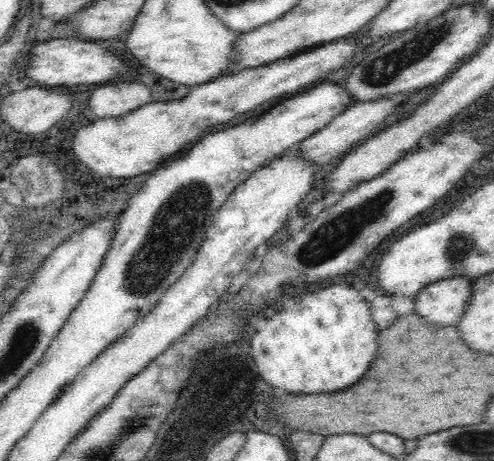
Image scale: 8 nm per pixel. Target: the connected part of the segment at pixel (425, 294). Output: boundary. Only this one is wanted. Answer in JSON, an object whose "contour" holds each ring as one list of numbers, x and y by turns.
{"contour":[[465,277,446,278,428,284,428,287,422,288,413,298,413,312,419,314,429,326,448,327,456,325,464,314,464,309,472,292,472,284,474,284,474,280]]}

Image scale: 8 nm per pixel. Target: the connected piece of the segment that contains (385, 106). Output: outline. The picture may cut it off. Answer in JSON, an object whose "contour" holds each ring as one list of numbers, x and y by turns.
{"contour":[[410,93,398,95,396,98,392,97,378,97,376,100,369,100,368,102,356,101,338,114,334,116,324,128,320,128,318,132,314,132,309,138,302,140,296,147,296,152,311,164,326,164,332,158,340,156,342,152,346,152,350,146,354,146,358,140,362,140,364,136,370,138,370,134,378,132,378,128,384,124,384,120,396,112,396,108,410,96]]}

